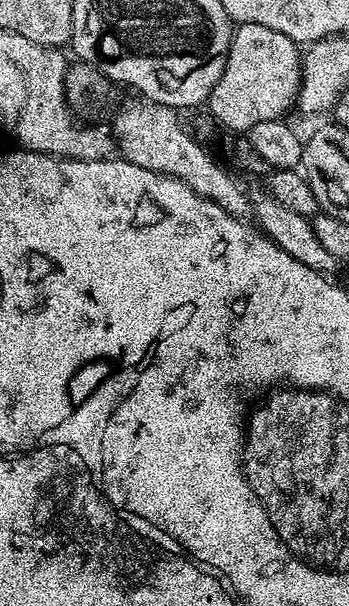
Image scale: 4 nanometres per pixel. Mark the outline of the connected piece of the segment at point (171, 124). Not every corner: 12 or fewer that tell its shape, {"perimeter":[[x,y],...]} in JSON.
{"perimeter":[[132,98],[110,131],[123,159],[175,176],[241,218],[250,196],[180,125]]}

